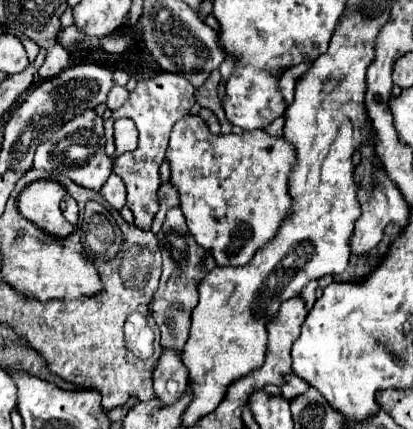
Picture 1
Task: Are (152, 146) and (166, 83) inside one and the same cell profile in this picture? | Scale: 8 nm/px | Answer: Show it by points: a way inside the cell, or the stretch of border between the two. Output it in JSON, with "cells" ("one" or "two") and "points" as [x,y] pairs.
{"cells":"one","points":[[153,146],[156,133],[166,93]]}

